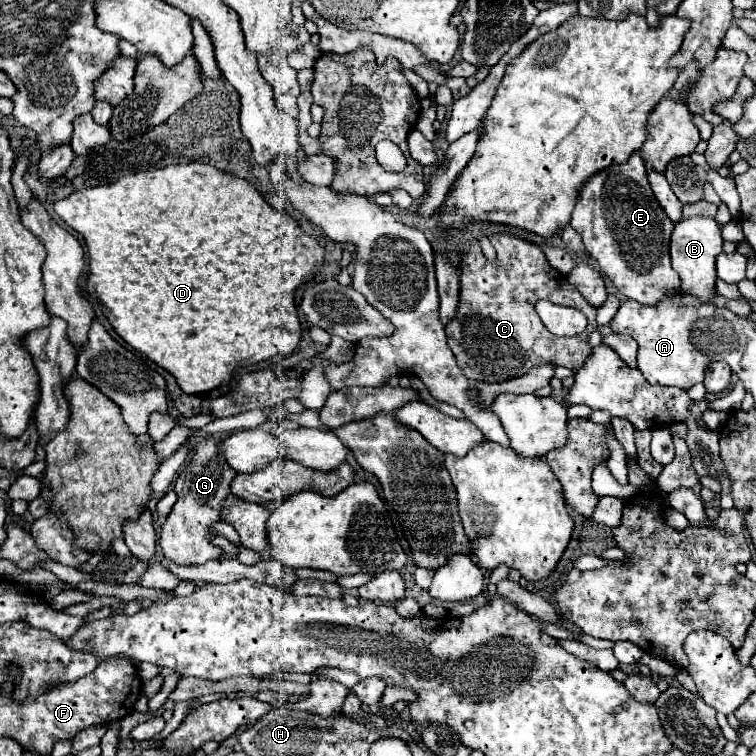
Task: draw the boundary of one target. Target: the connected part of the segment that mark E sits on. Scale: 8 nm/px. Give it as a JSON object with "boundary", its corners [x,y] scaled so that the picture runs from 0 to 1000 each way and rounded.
{"boundary":[[[839,202],[825,218],[810,218],[794,226],[772,245],[765,271],[759,274],[754,298],[767,308],[778,335],[791,345],[794,356],[810,369],[812,380],[828,396],[844,398],[849,403],[870,403],[884,390],[892,390],[899,385],[899,366],[897,361],[892,361],[886,351],[886,337],[884,337],[884,321],[886,321],[886,308],[892,303],[892,295],[876,282],[876,274],[870,271],[860,250],[854,221],[847,202]]]}

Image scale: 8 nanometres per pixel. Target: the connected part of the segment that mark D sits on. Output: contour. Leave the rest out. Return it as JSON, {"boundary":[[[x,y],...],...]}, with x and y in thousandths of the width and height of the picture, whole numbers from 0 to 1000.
{"boundary":[[[249,216],[249,218],[222,218],[209,226],[185,226],[177,231],[167,231],[146,245],[132,245],[122,250],[98,253],[93,261],[79,263],[71,269],[74,284],[90,295],[98,306],[103,306],[116,327],[116,366],[114,382],[116,389],[135,401],[135,411],[151,438],[180,464],[190,467],[196,475],[201,475],[206,483],[220,488],[225,496],[230,496],[233,507],[243,520],[275,520],[307,501],[307,491],[320,483],[336,483],[349,475],[357,475],[362,470],[384,470],[399,443],[399,433],[394,425],[392,403],[389,403],[389,385],[394,377],[410,372],[410,366],[423,356],[429,343],[429,329],[421,324],[421,319],[410,311],[405,311],[394,295],[376,279],[362,276],[328,239],[312,237],[307,231],[299,231],[296,226],[270,218],[270,216]]]}

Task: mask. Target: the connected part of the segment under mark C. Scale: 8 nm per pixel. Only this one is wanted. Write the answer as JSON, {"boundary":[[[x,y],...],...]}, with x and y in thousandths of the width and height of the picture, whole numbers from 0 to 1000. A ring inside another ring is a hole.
{"boundary":[[[656,311],[648,319],[659,335],[653,348],[638,337],[632,319],[619,321],[614,358],[608,364],[608,403],[601,425],[590,430],[593,459],[598,462],[611,493],[624,504],[664,507],[693,496],[698,488],[717,480],[765,491],[783,467],[778,443],[791,433],[788,409],[749,372],[749,366],[728,353],[712,324],[672,311]],[[712,396],[767,409],[778,419],[775,438],[759,446],[730,443],[706,411]]]}

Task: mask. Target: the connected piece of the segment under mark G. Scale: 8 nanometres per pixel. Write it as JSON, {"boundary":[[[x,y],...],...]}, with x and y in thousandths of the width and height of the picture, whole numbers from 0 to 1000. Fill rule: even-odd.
{"boundary":[[[283,583],[283,591],[272,591],[272,586],[262,589],[262,597],[257,599],[251,615],[235,628],[230,639],[230,649],[235,655],[235,663],[230,673],[225,676],[220,692],[212,697],[212,729],[214,734],[235,747],[267,747],[272,742],[286,742],[294,731],[286,721],[280,721],[280,692],[291,689],[294,679],[294,663],[304,655],[304,636],[310,634],[310,620],[294,607],[288,599],[288,589]]]}

